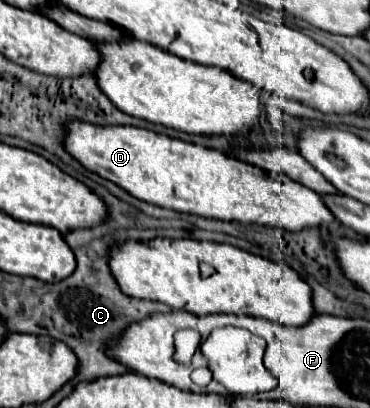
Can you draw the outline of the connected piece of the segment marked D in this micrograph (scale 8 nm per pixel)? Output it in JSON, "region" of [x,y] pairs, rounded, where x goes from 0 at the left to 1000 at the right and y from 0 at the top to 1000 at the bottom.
{"region":[[[186,299],[181,348],[170,358],[181,358],[181,377],[230,417],[435,510],[549,534],[759,554],[770,564],[862,559],[905,539],[857,471],[792,446],[770,426],[727,426],[592,368],[527,358],[392,314]]]}

